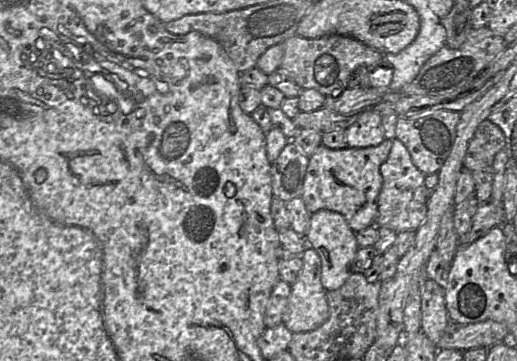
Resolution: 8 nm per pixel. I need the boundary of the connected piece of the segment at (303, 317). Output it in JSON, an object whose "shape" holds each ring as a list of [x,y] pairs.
{"shape":[[[313,248],[302,254],[303,267],[291,285],[282,323],[292,332],[307,332],[320,327],[329,316],[327,290],[321,282],[321,259]]]}

